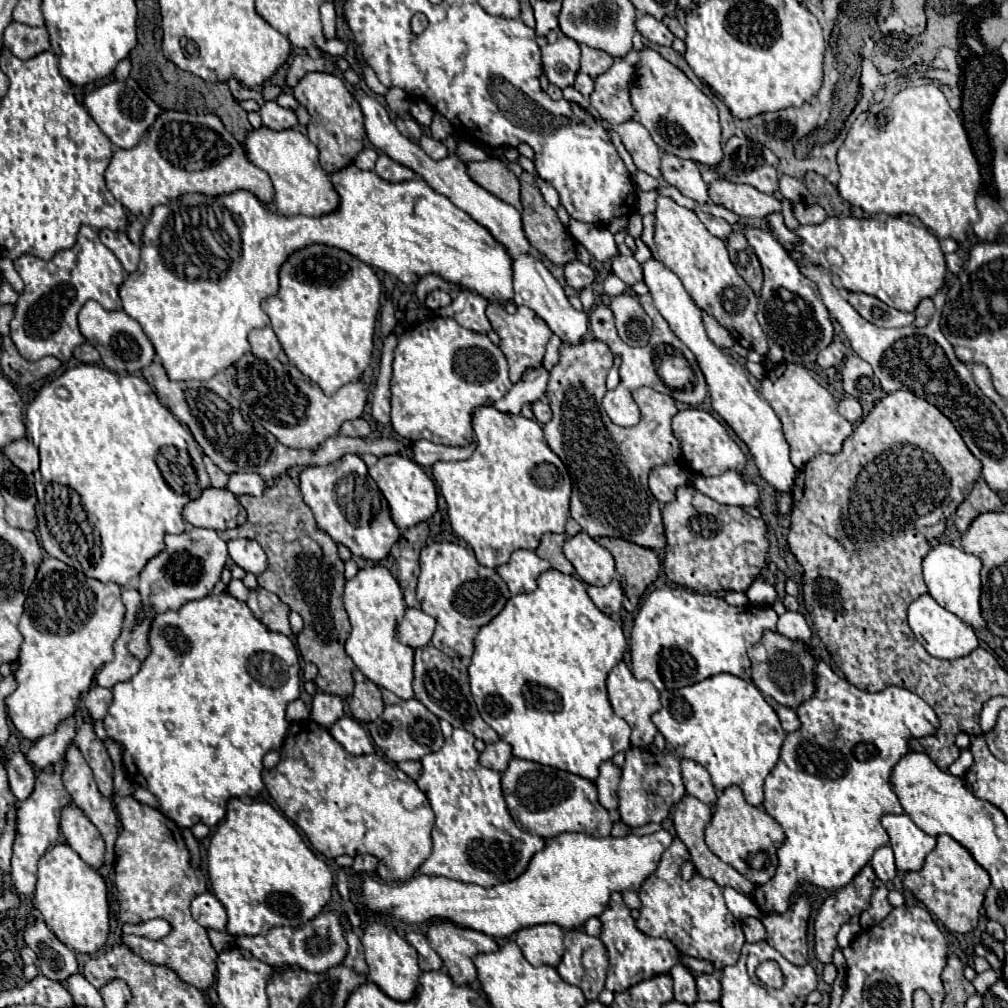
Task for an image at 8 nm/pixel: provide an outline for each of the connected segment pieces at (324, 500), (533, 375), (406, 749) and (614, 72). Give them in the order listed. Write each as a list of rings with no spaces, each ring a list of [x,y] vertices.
[[[344,455],[338,463],[326,467],[306,467],[300,473],[300,491],[304,503],[314,513],[318,529],[328,533],[334,543],[346,545],[352,557],[382,561],[388,557],[392,545],[400,539],[400,529],[390,517],[388,503],[384,501],[384,495],[368,475],[368,469],[358,455]]]
[[[544,367],[528,369],[524,377],[512,387],[508,395],[504,395],[500,401],[492,403],[498,411],[511,415],[520,415],[524,405],[532,405],[546,395],[546,383],[548,383],[548,371]]]
[[[410,699],[410,701],[400,701],[398,705],[386,707],[378,721],[368,723],[368,731],[374,745],[384,753],[384,757],[392,763],[400,763],[400,761],[420,759],[428,753],[440,751],[444,745],[444,737],[438,725],[440,723],[436,715],[432,715],[420,701]]]
[[[616,59],[614,65],[594,81],[594,91],[590,95],[592,109],[612,125],[634,119],[636,113],[630,103],[632,81],[636,81],[636,65]]]

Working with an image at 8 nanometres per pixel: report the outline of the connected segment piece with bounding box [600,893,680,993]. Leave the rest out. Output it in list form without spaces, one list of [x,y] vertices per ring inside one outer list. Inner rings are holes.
[[[612,893],[606,911],[600,915],[600,921],[602,921],[600,941],[604,943],[604,947],[608,951],[608,961],[610,961],[610,973],[606,979],[608,991],[620,993],[644,979],[652,979],[656,975],[666,975],[666,973],[670,973],[672,965],[680,963],[678,949],[668,939],[648,937],[636,927],[634,919],[630,915],[630,909],[624,905],[620,893]]]

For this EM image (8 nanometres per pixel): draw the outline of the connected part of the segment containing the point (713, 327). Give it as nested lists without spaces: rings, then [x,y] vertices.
[[[702,313],[702,319],[704,319],[704,327],[706,327],[708,337],[710,337],[718,347],[722,347],[722,349],[730,349],[730,347],[734,345],[730,333],[728,333],[728,331],[726,331],[714,317],[710,317],[708,313]]]

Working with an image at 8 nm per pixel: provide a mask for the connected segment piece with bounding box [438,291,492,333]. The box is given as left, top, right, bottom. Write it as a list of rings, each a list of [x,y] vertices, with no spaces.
[[[458,291],[448,307],[438,309],[438,315],[452,317],[466,329],[472,329],[478,333],[488,333],[492,327],[490,327],[488,317],[484,315],[486,305],[488,305],[488,301],[484,297],[474,295],[470,291]]]

